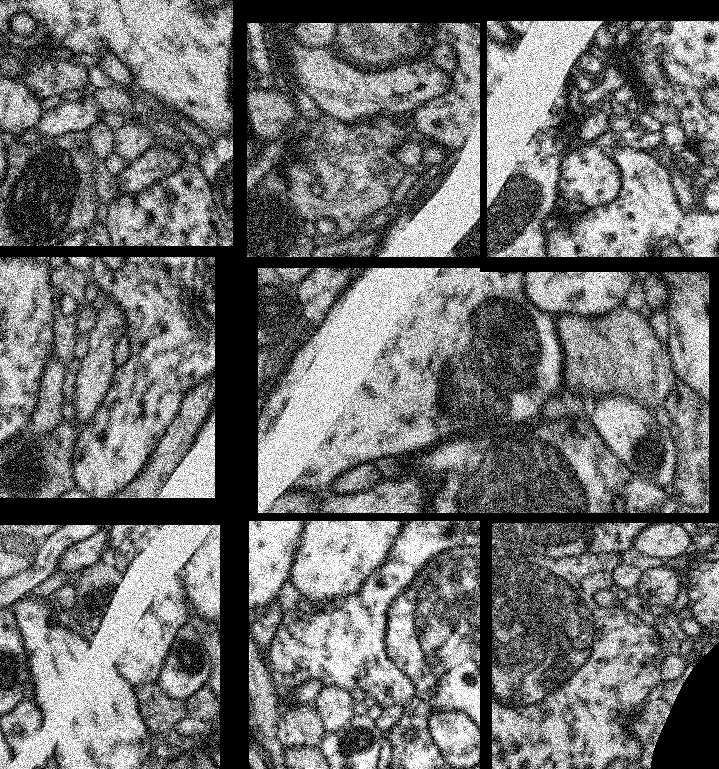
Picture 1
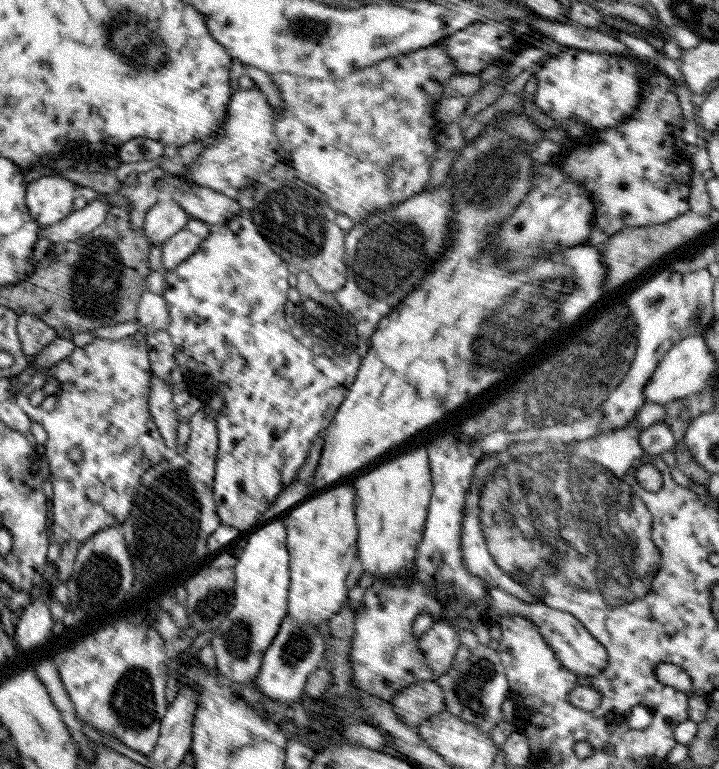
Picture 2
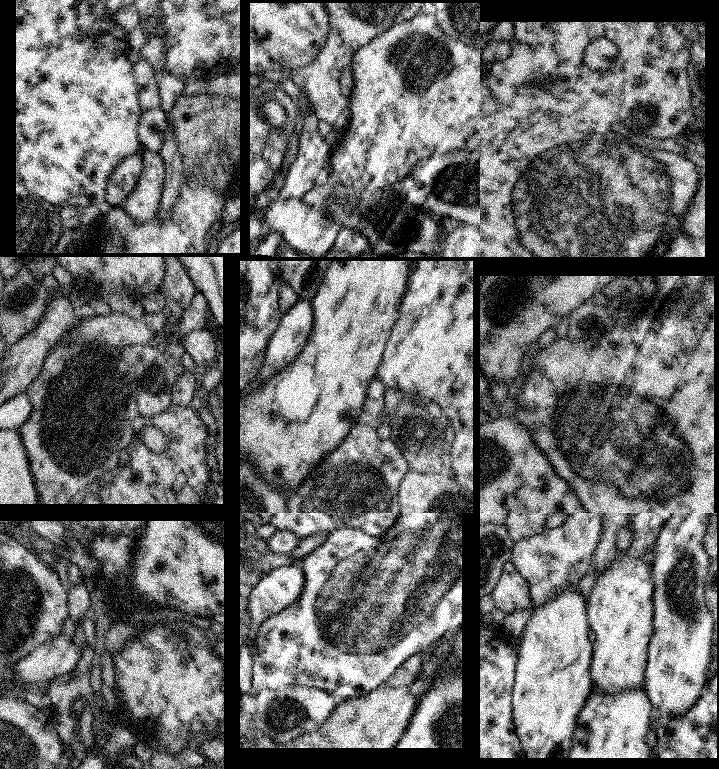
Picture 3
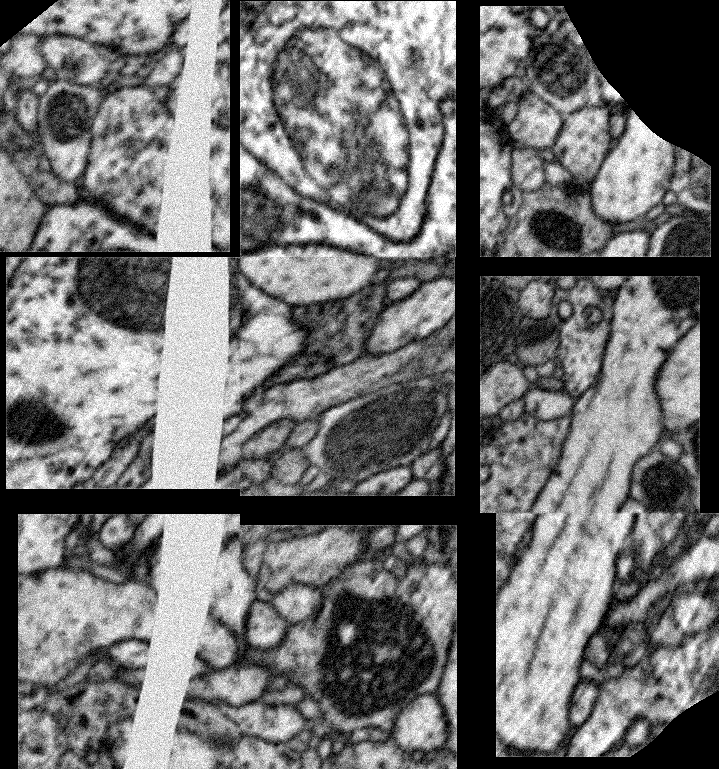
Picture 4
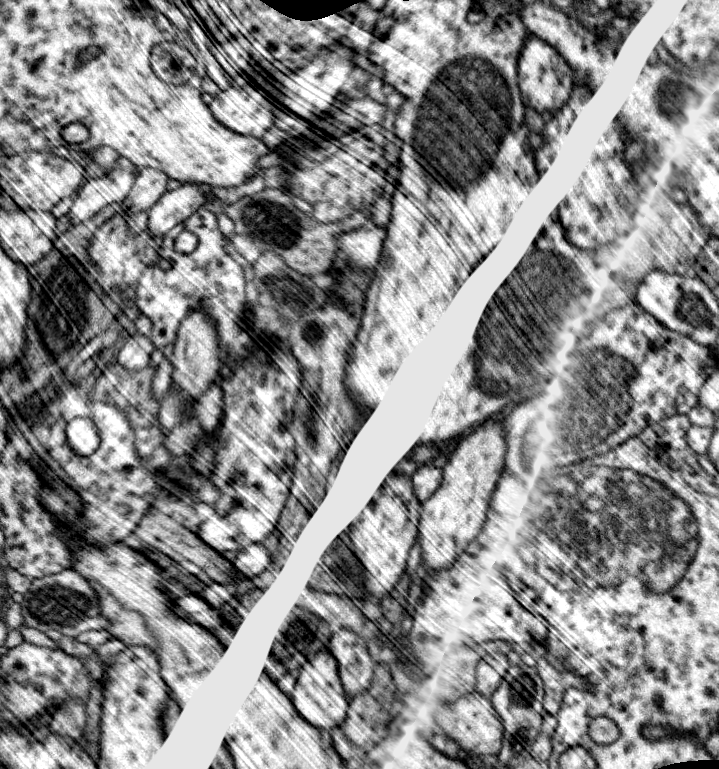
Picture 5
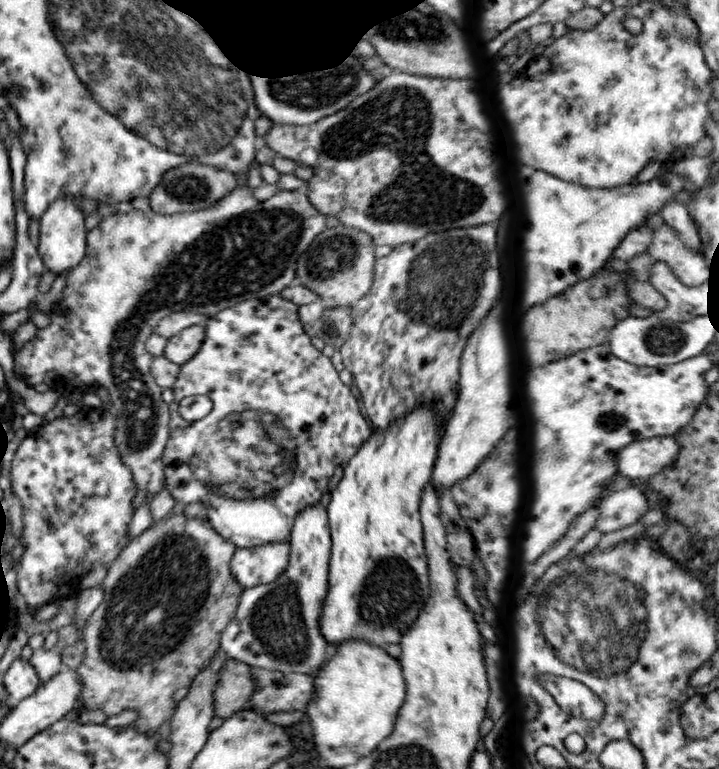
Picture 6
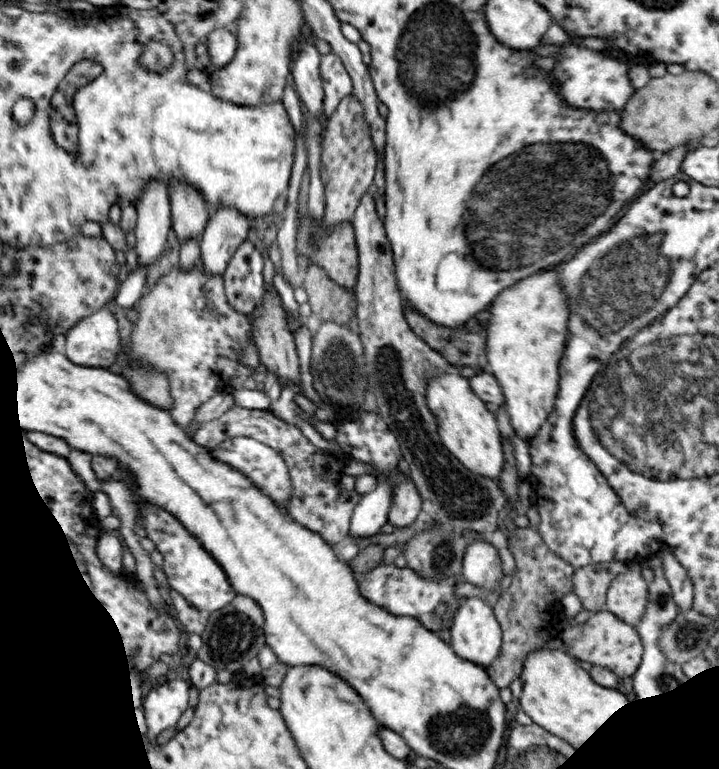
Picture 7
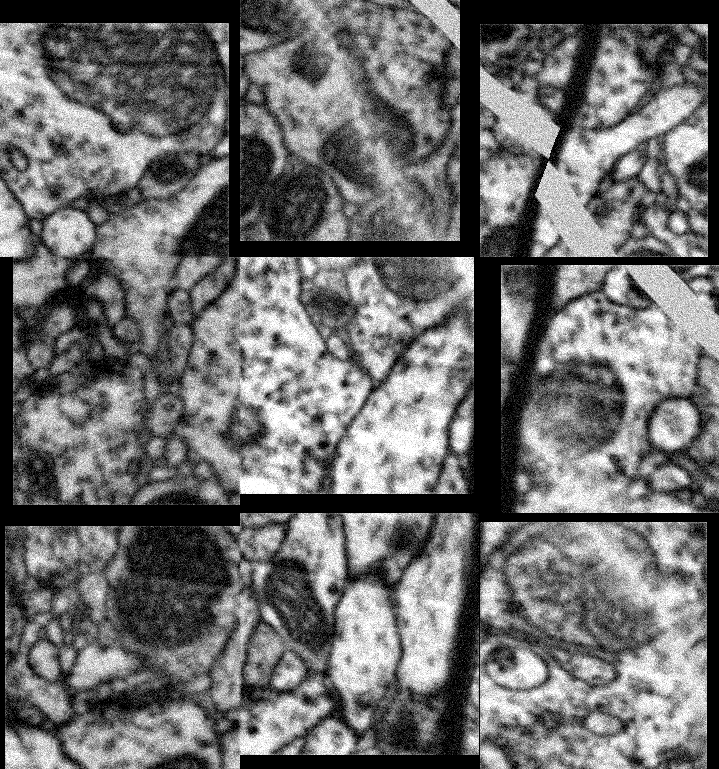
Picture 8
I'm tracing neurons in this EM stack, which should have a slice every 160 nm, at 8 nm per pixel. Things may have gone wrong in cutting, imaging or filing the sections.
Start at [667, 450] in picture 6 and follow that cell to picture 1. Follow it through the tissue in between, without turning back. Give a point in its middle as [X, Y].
[665, 541]

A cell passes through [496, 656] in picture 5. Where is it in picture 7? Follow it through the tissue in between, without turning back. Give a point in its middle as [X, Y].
[628, 598]

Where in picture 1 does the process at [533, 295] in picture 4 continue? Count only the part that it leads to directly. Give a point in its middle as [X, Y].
[186, 672]

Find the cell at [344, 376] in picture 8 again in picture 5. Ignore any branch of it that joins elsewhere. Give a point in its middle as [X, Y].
[256, 446]

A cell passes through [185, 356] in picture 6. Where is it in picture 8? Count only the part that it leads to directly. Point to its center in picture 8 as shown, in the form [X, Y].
[211, 288]

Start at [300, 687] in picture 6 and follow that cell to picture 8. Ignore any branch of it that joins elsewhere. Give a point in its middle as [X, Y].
[291, 671]

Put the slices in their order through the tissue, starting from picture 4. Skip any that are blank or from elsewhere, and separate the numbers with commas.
4, 7, 5, 1, 2, 3, 8, 6

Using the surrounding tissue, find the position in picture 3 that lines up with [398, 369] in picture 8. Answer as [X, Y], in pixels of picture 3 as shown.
[357, 390]

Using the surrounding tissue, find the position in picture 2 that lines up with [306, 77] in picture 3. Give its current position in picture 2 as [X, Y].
[502, 144]

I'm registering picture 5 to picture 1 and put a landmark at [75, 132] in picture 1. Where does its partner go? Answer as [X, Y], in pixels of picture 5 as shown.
[83, 225]

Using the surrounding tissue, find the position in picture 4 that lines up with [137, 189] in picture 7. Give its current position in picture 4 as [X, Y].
[275, 735]

